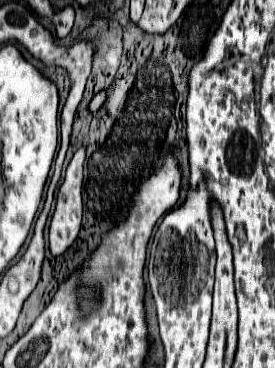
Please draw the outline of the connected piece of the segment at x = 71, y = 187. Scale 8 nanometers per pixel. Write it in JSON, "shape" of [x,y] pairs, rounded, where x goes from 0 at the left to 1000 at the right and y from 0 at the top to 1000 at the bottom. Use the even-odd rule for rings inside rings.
{"shape":[[[291,399],[247,459],[204,530],[204,568],[182,595],[175,671],[189,693],[225,693],[284,644],[298,601],[298,454],[305,399]]]}

